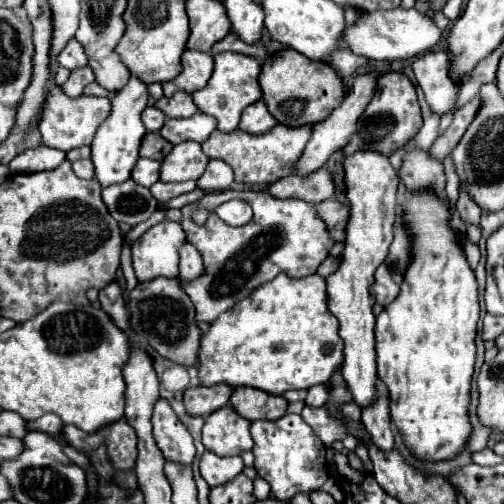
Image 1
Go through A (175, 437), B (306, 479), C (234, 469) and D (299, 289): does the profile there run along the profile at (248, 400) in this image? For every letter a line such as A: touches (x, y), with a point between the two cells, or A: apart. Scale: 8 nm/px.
A: apart
B: touches (269, 420)
C: apart
D: touches (259, 389)

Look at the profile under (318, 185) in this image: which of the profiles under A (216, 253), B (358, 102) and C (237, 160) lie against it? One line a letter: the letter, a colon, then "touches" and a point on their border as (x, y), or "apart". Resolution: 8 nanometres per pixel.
A: touches (291, 197)
B: touches (311, 172)
C: touches (282, 178)

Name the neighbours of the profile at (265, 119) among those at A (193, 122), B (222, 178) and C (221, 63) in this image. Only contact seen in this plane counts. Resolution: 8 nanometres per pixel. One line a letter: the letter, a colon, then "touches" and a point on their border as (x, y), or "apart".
A: apart
B: apart
C: touches (244, 109)

